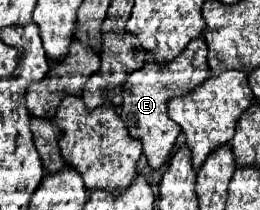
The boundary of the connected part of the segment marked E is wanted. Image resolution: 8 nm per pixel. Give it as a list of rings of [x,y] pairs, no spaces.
[[[194,39],[182,55],[174,61],[160,65],[160,63],[146,63],[144,69],[128,75],[124,85],[124,103],[122,103],[122,121],[130,133],[130,137],[140,139],[144,145],[144,155],[152,169],[160,169],[172,155],[176,139],[180,135],[180,127],[168,117],[168,99],[172,95],[184,95],[196,89],[204,79],[210,77],[208,61],[206,61],[206,43],[204,39]]]

